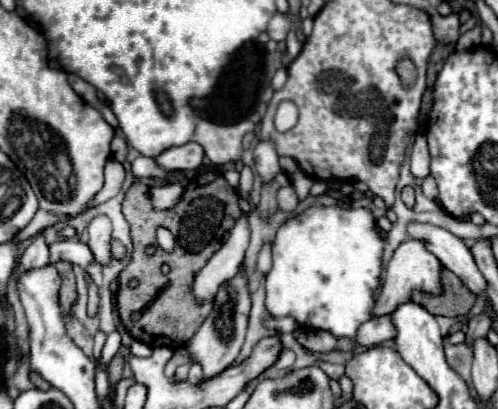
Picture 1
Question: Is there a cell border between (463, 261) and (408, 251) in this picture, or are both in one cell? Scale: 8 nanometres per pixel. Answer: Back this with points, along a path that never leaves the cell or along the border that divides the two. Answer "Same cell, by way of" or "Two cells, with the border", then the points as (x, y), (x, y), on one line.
Two cells, with the border (407, 238), (421, 241), (430, 253), (438, 257), (443, 268)

